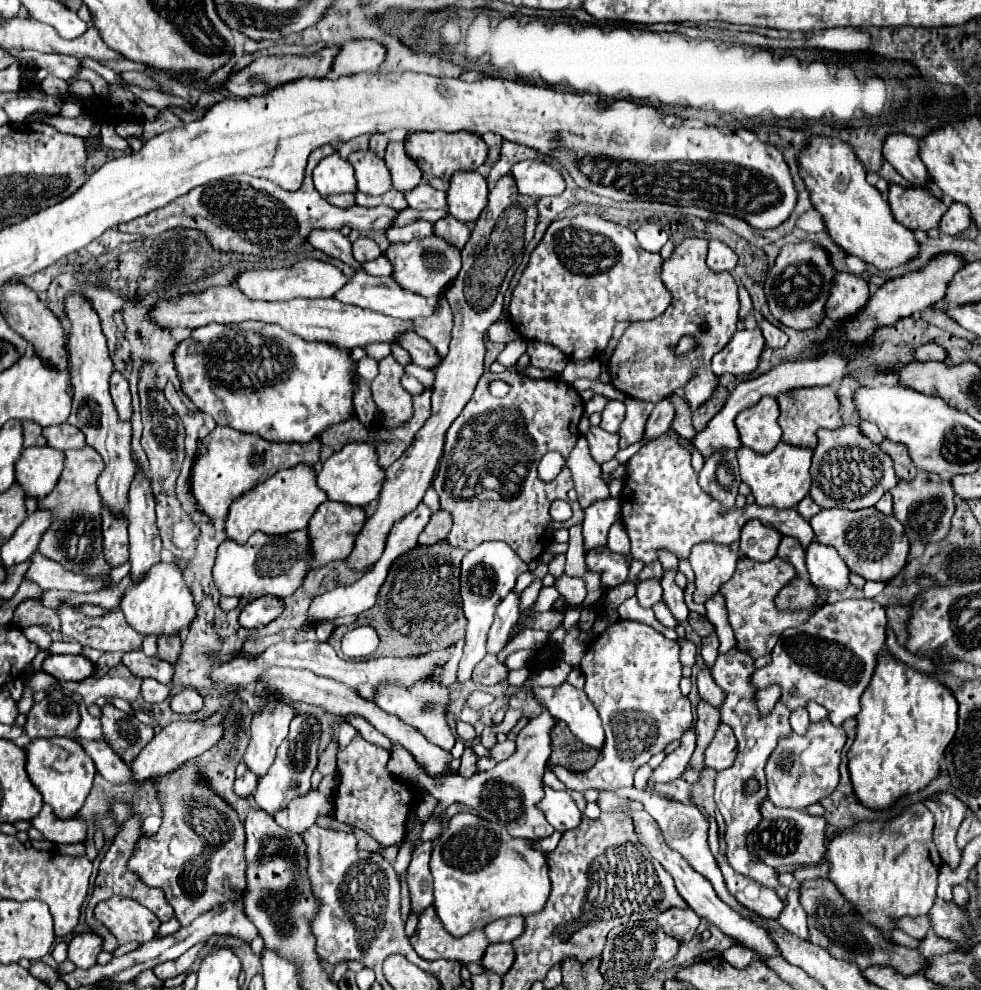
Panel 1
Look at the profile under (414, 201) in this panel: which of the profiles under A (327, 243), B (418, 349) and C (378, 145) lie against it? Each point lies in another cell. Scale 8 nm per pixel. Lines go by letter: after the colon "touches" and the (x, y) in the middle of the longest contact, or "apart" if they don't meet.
A: apart
B: apart
C: apart

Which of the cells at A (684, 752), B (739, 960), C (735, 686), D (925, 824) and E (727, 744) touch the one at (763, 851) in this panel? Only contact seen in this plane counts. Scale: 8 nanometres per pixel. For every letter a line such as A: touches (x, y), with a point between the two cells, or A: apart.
A: apart
B: apart
C: touches (759, 814)
D: touches (826, 850)
E: apart

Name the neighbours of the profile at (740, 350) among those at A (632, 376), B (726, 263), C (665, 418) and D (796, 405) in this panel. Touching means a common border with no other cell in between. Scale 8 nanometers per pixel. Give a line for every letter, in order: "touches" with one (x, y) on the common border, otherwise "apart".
A: touches (723, 347)
B: apart
C: apart
D: apart

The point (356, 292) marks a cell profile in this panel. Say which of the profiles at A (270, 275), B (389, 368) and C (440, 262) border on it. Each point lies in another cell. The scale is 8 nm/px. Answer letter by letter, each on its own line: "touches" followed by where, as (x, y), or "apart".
A: touches (341, 288)
B: apart
C: touches (410, 290)

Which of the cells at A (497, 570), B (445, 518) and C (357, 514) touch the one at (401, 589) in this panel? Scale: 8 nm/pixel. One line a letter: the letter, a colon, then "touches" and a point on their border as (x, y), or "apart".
A: touches (459, 584)
B: touches (432, 543)
C: apart

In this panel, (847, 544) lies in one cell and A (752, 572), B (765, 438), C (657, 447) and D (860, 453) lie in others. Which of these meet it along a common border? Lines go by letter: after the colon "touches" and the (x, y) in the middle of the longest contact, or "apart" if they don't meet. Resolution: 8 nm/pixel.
A: apart
B: apart
C: touches (811, 528)
D: touches (847, 508)

